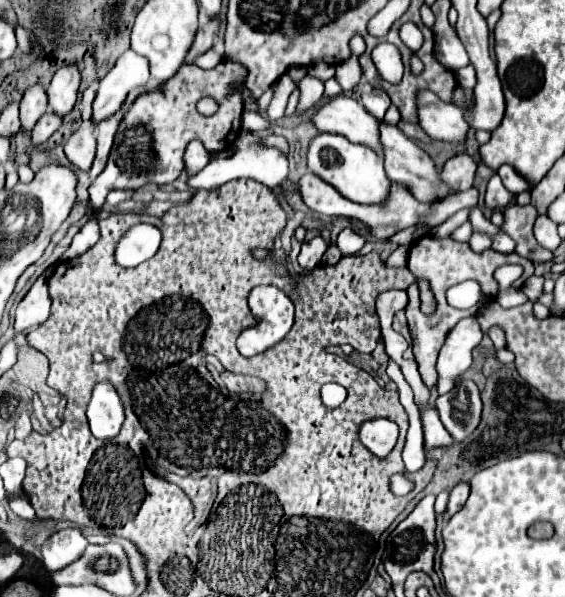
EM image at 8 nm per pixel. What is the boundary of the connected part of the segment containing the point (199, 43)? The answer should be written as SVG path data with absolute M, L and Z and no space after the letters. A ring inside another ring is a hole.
M219 16L211 18L207 24L199 26L199 30L197 30L197 34L195 34L195 40L193 40L193 46L191 46L191 50L189 50L187 58L185 58L185 64L191 64L197 56L205 54L205 52L213 46L215 32L219 30L219 26L221 26L221 18L219 18Z

